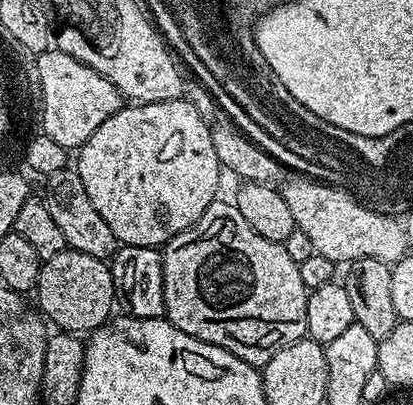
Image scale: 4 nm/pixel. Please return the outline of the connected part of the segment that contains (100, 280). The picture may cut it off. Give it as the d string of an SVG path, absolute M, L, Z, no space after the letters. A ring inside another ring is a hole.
M67 248L56 252L56 256L45 259L40 268L37 294L37 309L44 315L47 323L55 322L58 325L55 327L62 332L85 335L105 326L115 313L116 295L110 262L88 256L88 252L76 252Z

